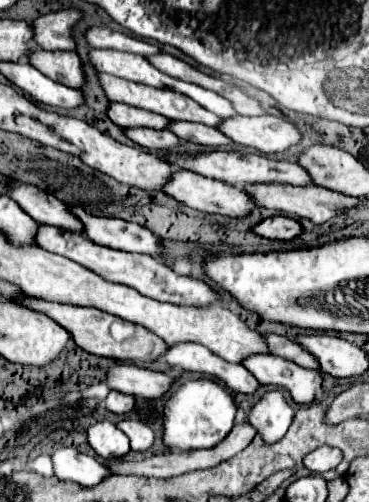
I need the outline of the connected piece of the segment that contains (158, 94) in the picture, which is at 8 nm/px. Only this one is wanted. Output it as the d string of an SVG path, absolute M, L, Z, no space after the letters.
M98 73L98 81L104 89L104 95L110 101L120 101L120 103L126 103L126 105L132 105L132 107L140 107L140 109L164 115L166 119L172 119L172 121L196 121L196 123L204 123L204 125L210 125L210 127L216 127L222 121L220 117L206 111L204 107L200 107L190 97L180 95L180 93L170 91L170 89L156 89L156 87L150 87L150 85L140 85L140 83L134 83L134 81L122 79L122 77L114 77L114 75L106 75L106 73Z

